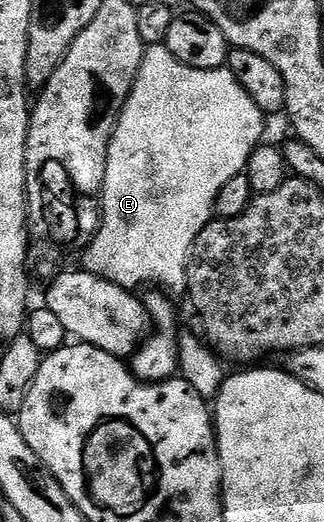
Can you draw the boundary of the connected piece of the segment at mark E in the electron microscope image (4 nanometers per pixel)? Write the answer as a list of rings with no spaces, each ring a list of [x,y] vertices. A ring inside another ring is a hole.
[[[165,45],[148,47],[111,136],[107,172],[99,195],[99,225],[89,245],[84,247],[84,269],[103,280],[111,280],[111,284],[119,284],[124,290],[137,292],[140,286],[153,286],[149,288],[184,295],[191,248],[199,232],[214,221],[215,200],[223,184],[244,174],[251,152],[262,145],[265,122],[266,115],[243,92],[229,69],[187,68],[187,64],[171,56]]]

